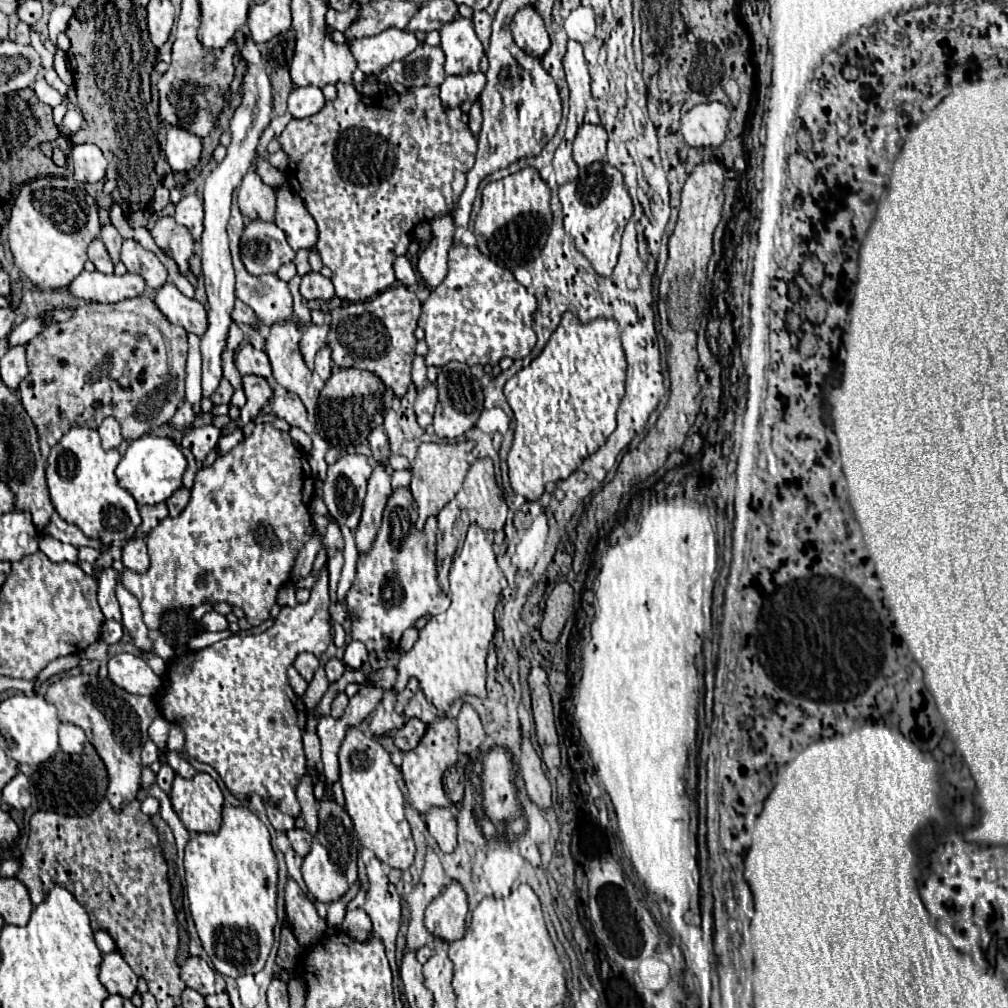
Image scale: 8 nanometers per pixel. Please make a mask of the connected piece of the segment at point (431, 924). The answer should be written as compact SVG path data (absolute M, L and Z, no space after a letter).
M450 881L426 909L426 927L432 935L456 941L464 935L468 915L468 895L458 881Z

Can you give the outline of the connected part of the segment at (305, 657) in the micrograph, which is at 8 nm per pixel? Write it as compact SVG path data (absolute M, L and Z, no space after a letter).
M300 653L296 657L296 661L294 661L294 667L310 683L314 673L316 673L316 669L320 667L320 661L318 661L318 657L314 653Z

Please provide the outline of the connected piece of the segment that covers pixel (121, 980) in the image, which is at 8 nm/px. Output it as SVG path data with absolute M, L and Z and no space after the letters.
M118 951L104 955L100 967L100 983L108 989L110 995L120 995L130 999L136 993L138 975L130 969L130 965L122 959Z

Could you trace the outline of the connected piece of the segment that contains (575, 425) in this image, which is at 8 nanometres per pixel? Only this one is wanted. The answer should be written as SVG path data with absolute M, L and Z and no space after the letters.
M566 311L544 351L504 385L514 411L516 431L508 453L510 485L528 501L538 501L548 483L572 475L578 465L606 443L616 429L616 411L624 397L626 357L614 319L582 325Z

